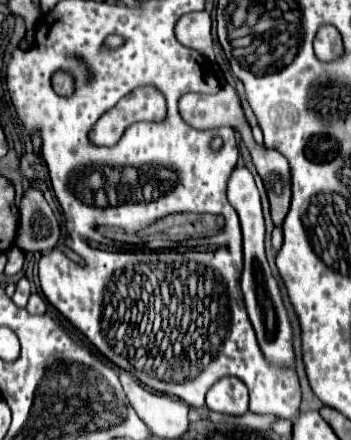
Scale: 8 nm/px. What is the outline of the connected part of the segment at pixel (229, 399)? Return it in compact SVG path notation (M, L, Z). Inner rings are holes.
M224 377L206 395L210 411L226 415L244 415L248 411L248 389L238 377Z

